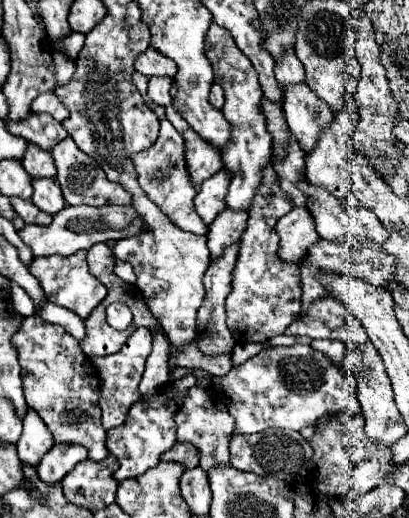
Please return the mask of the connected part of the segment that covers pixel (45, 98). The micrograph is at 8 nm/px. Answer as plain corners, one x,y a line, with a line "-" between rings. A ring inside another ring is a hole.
54,91
40,93
32,103
32,111
34,113
48,113
58,121
64,121
68,117
68,107
54,95

